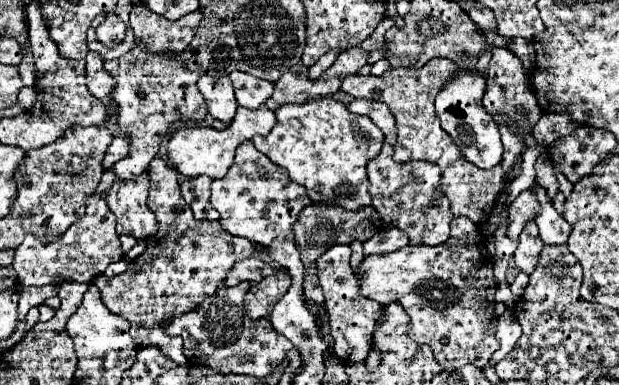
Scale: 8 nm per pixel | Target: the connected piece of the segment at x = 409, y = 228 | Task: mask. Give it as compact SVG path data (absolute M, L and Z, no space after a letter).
M352 100L350 110L354 114L368 116L382 132L384 132L384 144L380 154L368 164L368 180L370 180L370 196L372 206L380 214L384 228L400 228L408 234L410 244L426 244L426 246L438 246L444 244L450 238L450 220L454 218L450 212L450 202L440 192L441 181L440 168L426 161L410 161L400 164L394 162L394 140L396 140L396 128L394 118L386 104L376 100Z

